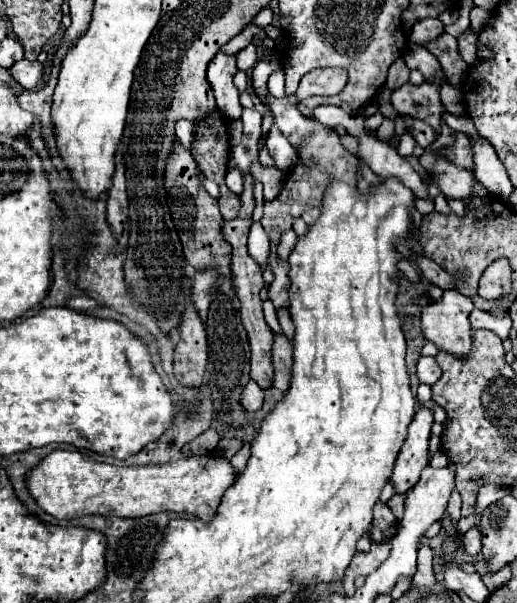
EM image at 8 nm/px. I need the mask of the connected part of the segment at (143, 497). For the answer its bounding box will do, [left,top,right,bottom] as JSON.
[26,449,234,521]

